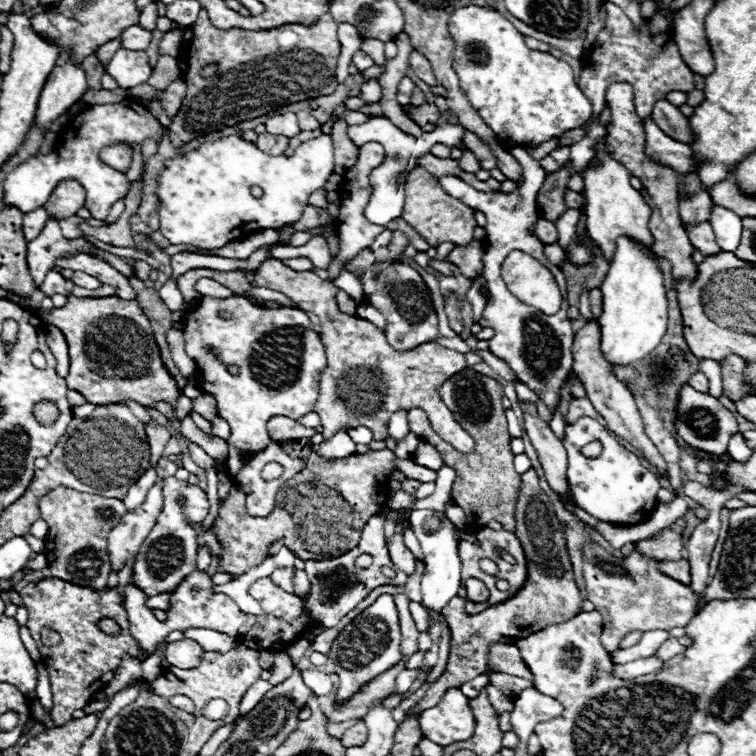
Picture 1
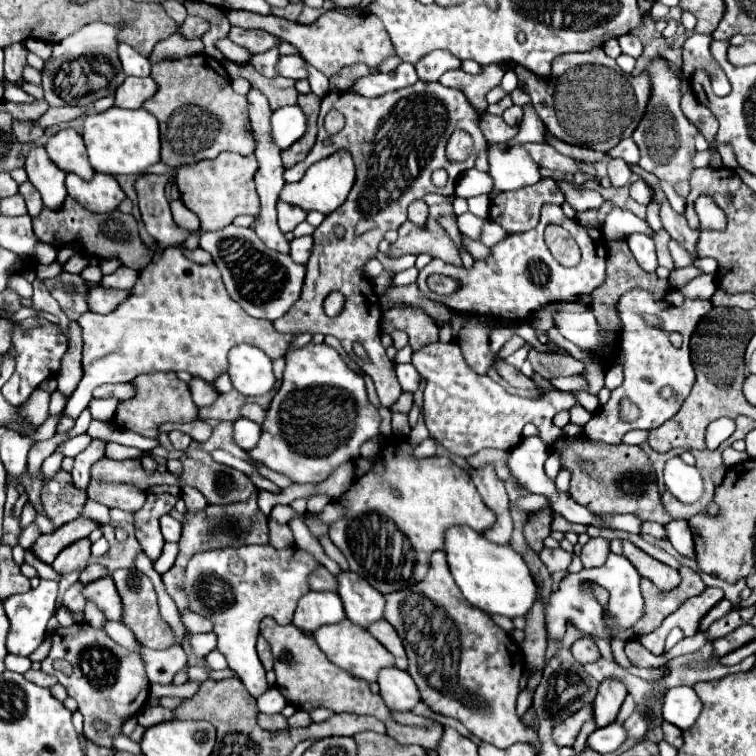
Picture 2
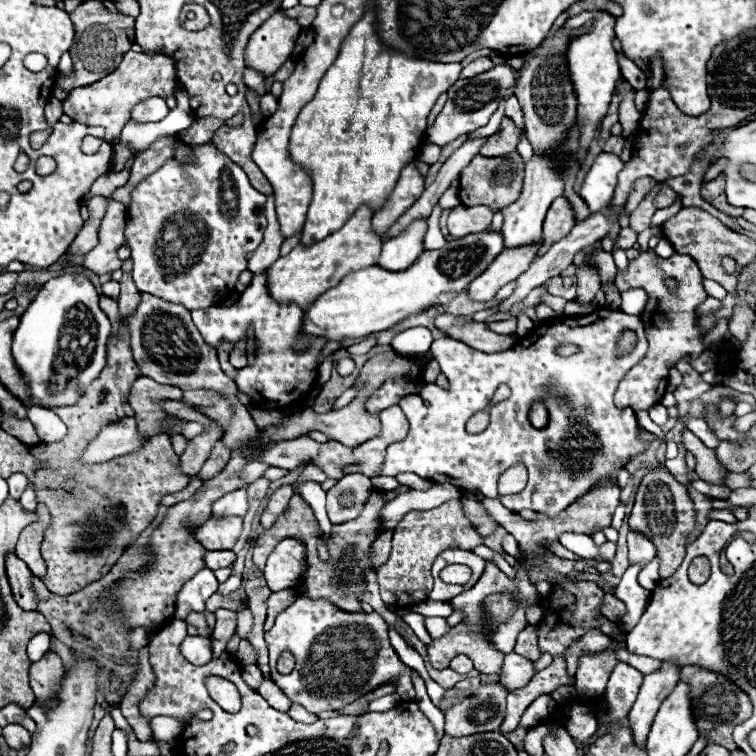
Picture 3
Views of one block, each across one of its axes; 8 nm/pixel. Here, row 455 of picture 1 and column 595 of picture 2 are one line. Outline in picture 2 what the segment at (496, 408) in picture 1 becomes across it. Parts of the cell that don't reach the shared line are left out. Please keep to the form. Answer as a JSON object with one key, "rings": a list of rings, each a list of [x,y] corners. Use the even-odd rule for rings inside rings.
{"rings":[[[580,434],[574,438],[560,438],[552,448],[560,450],[560,462],[572,472],[570,497],[576,503],[587,507],[590,512],[594,514],[634,514],[640,520],[652,520],[658,524],[670,522],[668,512],[662,510],[652,462],[640,446],[628,446],[628,444],[612,446],[604,442],[594,442],[586,438],[584,434]],[[580,458],[592,460],[596,464],[592,474],[584,474],[578,470]]]}

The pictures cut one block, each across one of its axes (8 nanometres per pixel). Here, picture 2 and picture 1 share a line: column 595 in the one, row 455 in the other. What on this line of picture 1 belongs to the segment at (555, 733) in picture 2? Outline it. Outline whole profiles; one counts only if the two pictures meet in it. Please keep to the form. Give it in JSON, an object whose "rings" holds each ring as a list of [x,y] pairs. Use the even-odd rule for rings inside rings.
{"rings":[[[684,386],[680,392],[680,418],[678,418],[678,432],[688,440],[690,446],[708,452],[708,454],[724,454],[728,440],[738,430],[738,422],[734,414],[722,406],[722,402],[710,394],[696,392],[692,386]]]}

